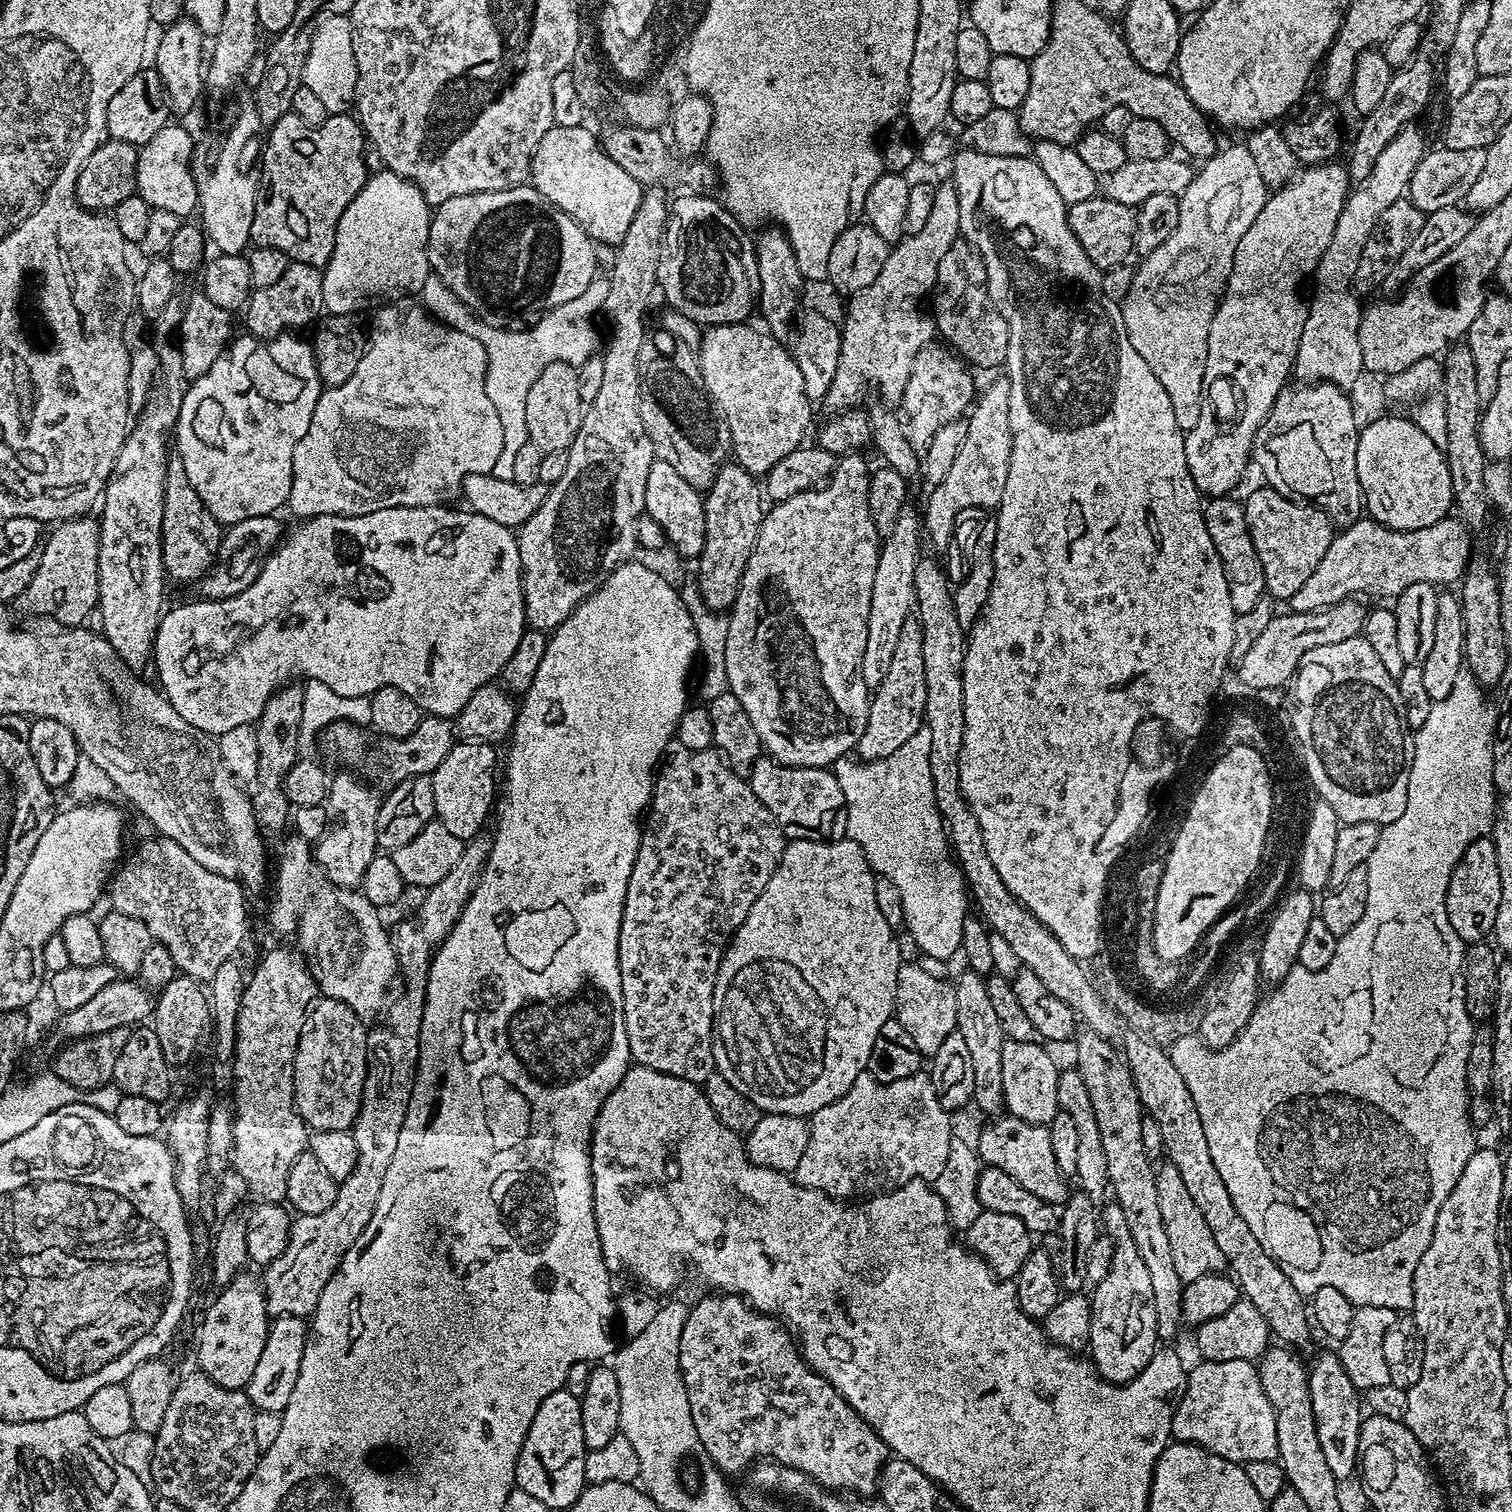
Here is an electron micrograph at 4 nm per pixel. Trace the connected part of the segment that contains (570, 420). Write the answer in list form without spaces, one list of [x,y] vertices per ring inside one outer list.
[[[550,362],[534,378],[530,394],[526,394],[526,430],[528,439],[538,450],[545,452],[567,452],[578,434],[586,403],[578,394],[577,369],[566,362]]]

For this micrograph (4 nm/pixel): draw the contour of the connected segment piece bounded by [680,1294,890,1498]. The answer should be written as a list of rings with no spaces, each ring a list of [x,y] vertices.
[[[708,1294],[695,1305],[689,1307],[686,1326],[682,1326],[680,1339],[680,1373],[686,1386],[686,1398],[690,1398],[690,1414],[694,1418],[694,1430],[700,1439],[700,1448],[709,1456],[711,1463],[725,1474],[731,1472],[743,1473],[765,1458],[771,1458],[775,1463],[784,1464],[787,1468],[806,1474],[823,1488],[830,1488],[840,1494],[855,1494],[860,1498],[868,1498],[877,1491],[880,1482],[880,1471],[884,1469],[884,1461],[889,1459],[888,1447],[875,1430],[864,1421],[859,1414],[834,1390],[834,1386],[818,1373],[813,1372],[800,1354],[793,1333],[777,1317],[757,1312],[742,1296],[731,1294]]]

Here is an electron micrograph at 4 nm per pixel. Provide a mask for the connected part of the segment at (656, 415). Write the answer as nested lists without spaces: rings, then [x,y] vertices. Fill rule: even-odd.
[[[657,330],[649,335],[638,354],[638,382],[641,392],[641,416],[645,435],[650,438],[656,451],[657,460],[670,462],[690,486],[707,490],[714,482],[718,470],[729,463],[732,456],[732,435],[720,415],[713,399],[704,388],[697,353],[693,345],[678,340],[670,332]]]

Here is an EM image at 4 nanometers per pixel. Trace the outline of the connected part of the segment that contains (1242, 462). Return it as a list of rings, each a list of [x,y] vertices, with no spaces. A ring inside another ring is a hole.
[[[1327,162],[1304,166],[1288,183],[1275,189],[1268,201],[1258,210],[1258,218],[1250,222],[1250,230],[1242,234],[1238,250],[1234,250],[1228,284],[1212,315],[1206,338],[1206,366],[1204,367],[1204,393],[1198,423],[1184,438],[1186,466],[1190,466],[1190,478],[1205,497],[1227,496],[1235,493],[1236,483],[1244,476],[1252,460],[1252,439],[1258,426],[1268,414],[1278,394],[1289,383],[1294,372],[1298,338],[1302,338],[1305,301],[1300,300],[1300,283],[1307,281],[1316,270],[1330,238],[1334,238],[1334,226],[1338,226],[1338,214],[1348,199],[1350,177],[1343,163]]]

